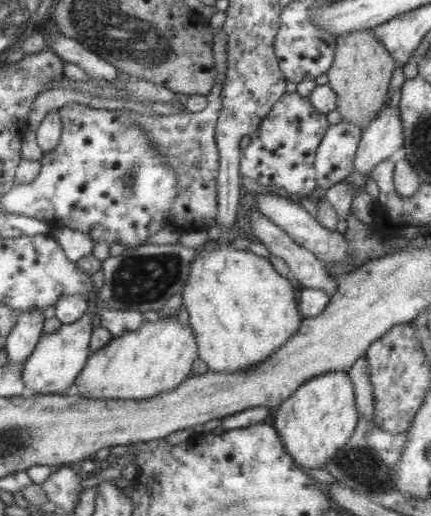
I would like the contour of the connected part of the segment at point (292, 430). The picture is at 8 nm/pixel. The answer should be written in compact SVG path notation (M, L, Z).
M329 371L304 381L275 411L273 427L285 451L304 472L323 469L350 438L359 413L347 371Z

